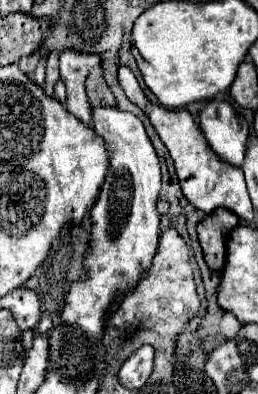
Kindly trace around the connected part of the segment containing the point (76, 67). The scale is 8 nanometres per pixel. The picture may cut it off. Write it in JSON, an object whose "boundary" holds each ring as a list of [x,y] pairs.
{"boundary":[[[61,52],[59,72],[67,86],[65,108],[75,114],[81,122],[91,126],[91,104],[85,96],[85,78],[93,66],[99,64],[99,56],[89,56],[85,52]]]}

